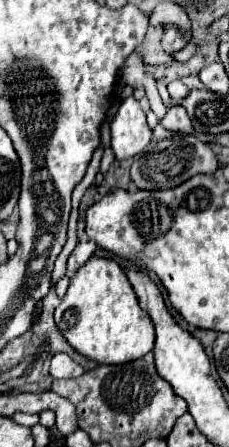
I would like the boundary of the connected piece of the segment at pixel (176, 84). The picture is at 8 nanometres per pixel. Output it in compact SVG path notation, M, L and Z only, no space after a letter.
M174 80L174 82L170 82L168 84L168 92L170 92L170 96L172 98L184 98L184 96L188 96L188 92L190 92L190 88L186 86L186 84L182 84L180 80Z

